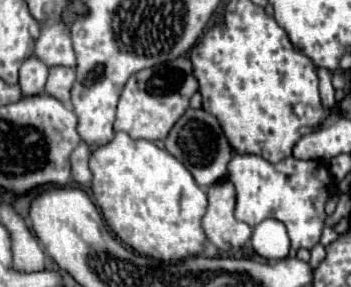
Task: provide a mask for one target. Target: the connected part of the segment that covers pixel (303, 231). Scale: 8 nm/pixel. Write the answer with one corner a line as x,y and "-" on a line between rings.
233,153
229,161
229,179
237,189
237,219
255,227
267,217
279,219
285,223
291,247
293,249
311,249
319,243
323,223
325,223
325,201
333,191
333,179
327,171
327,165
321,161
299,161
287,157
279,163
269,163
259,155
241,155

